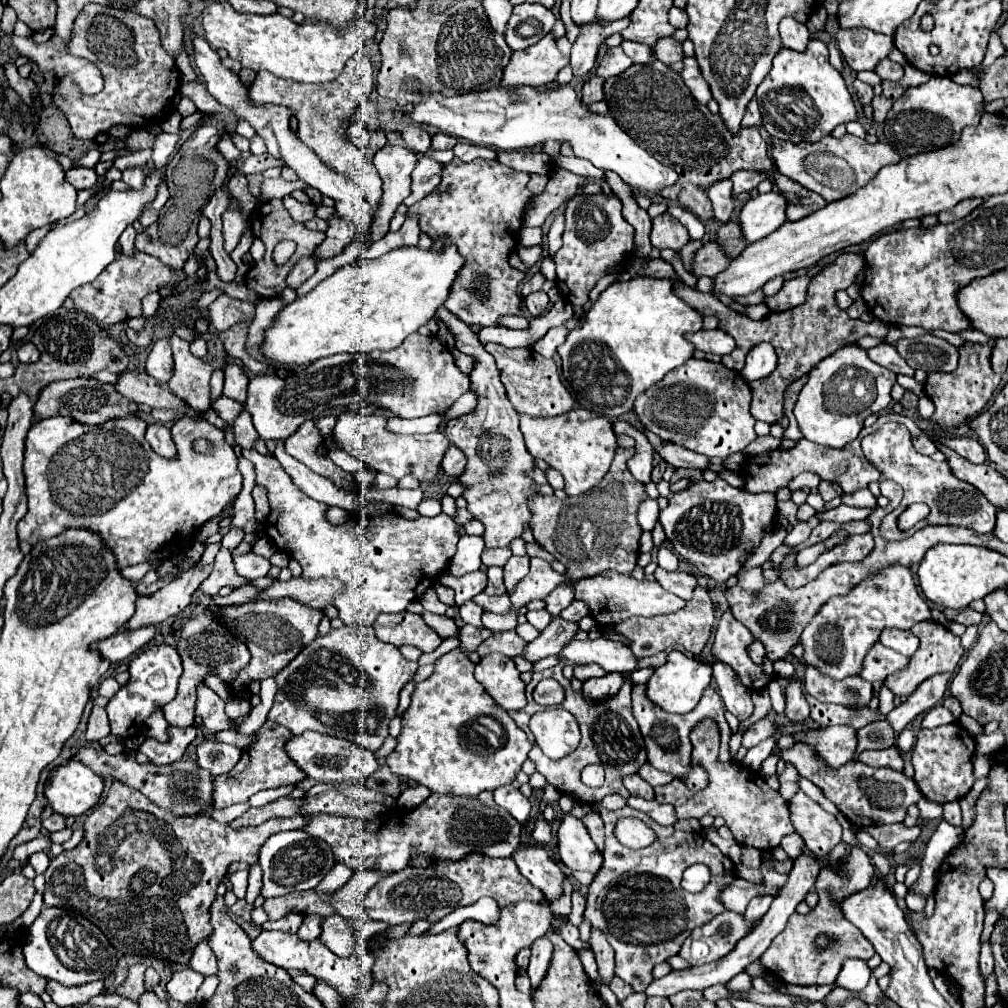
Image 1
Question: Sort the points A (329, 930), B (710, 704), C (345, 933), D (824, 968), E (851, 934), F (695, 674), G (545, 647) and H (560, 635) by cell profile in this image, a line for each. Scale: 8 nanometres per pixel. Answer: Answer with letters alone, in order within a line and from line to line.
A C
B
D E
F
G H

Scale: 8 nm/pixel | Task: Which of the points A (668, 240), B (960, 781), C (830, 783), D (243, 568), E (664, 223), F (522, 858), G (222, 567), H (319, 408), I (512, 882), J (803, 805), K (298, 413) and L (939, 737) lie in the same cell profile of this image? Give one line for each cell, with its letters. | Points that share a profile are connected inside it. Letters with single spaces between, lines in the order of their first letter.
A E
B L
C
D
F
G
H K
I
J

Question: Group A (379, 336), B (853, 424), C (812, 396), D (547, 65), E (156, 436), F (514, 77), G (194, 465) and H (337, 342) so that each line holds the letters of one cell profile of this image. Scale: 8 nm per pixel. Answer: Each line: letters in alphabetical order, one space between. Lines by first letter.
A H
B C
D F
E
G

